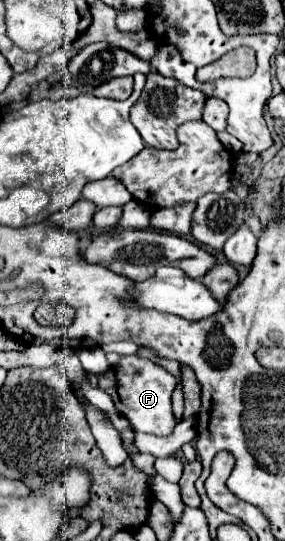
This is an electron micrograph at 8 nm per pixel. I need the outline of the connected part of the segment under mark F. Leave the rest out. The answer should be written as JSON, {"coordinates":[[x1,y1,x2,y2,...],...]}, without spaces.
{"coordinates":[[138,352,130,356,120,356,120,362,110,366,104,374,96,376,98,388,110,394,116,410,124,416,136,432,146,432,154,436,170,436,177,425,172,412,170,396,176,388,176,378,152,362,150,358,142,358]]}

